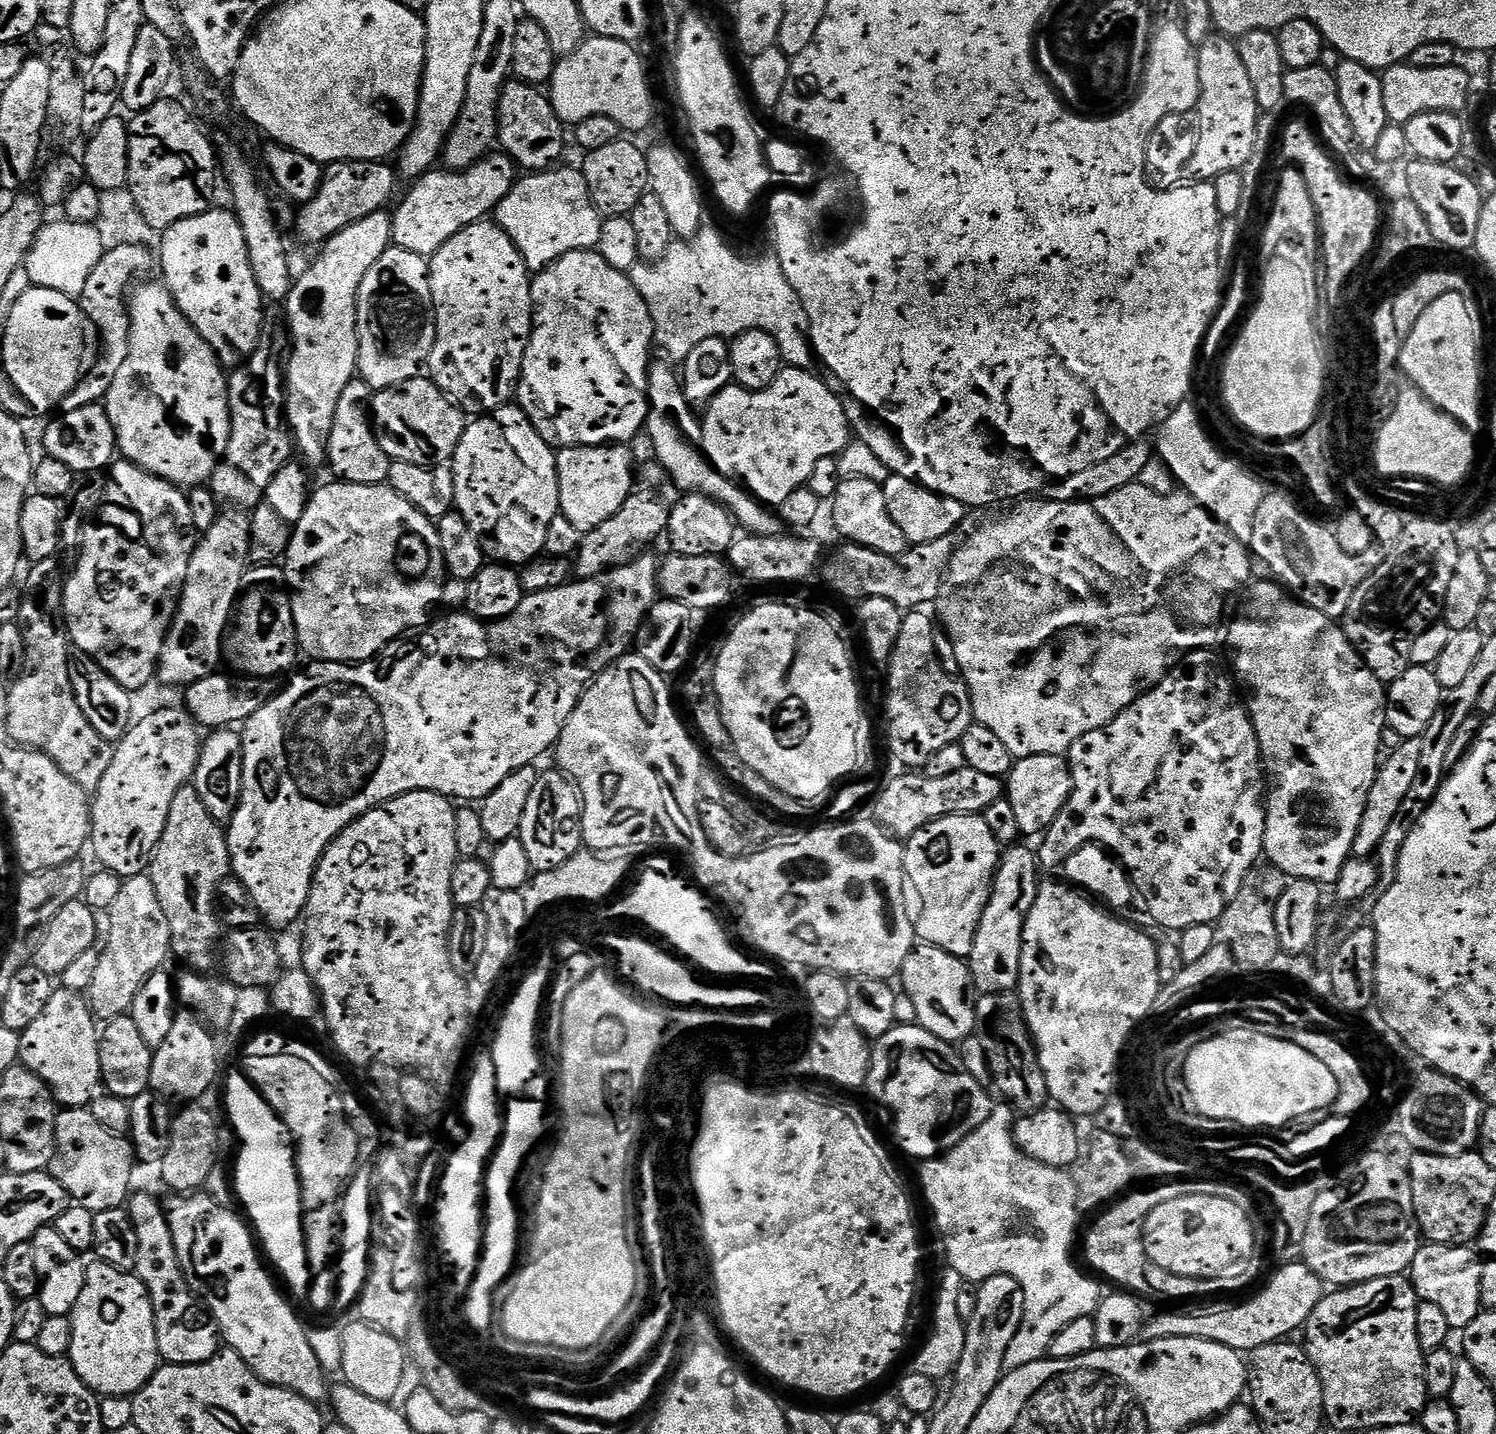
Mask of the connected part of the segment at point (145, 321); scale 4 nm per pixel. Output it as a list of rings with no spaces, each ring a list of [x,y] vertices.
[[[137,283],[131,289],[127,306],[131,320],[128,356],[122,362],[117,378],[103,401],[110,426],[114,426],[119,455],[181,490],[207,485],[224,457],[232,425],[228,405],[228,376],[220,369],[221,357],[202,338],[202,334],[198,334],[182,310],[178,310],[174,298],[163,283]]]

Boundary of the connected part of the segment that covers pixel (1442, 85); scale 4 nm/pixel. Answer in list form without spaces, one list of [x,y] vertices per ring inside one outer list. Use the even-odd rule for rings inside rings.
[[[1405,62],[1396,64],[1393,68],[1383,69],[1380,81],[1382,82],[1382,98],[1386,102],[1386,114],[1389,121],[1403,126],[1416,115],[1427,112],[1463,113],[1463,108],[1468,104],[1468,91],[1472,88],[1472,80],[1468,77],[1467,70],[1460,67],[1422,70],[1415,68],[1411,62]]]

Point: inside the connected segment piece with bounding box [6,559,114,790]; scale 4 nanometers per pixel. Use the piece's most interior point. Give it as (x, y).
(43, 714)

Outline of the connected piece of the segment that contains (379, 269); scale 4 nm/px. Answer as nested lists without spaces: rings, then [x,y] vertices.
[[[389,246],[370,266],[356,295],[356,370],[374,390],[398,386],[421,375],[436,341],[436,321],[432,311],[429,261],[410,250]]]

